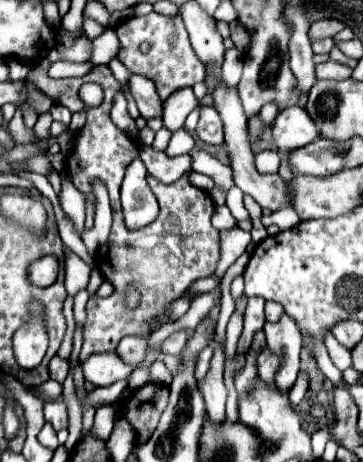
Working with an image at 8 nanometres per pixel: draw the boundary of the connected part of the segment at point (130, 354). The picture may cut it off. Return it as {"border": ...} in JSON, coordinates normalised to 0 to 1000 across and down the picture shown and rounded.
{"border":[[[344,729],[344,734],[333,734],[333,742],[317,755],[317,764],[350,790],[366,790],[366,794],[394,781],[399,760],[405,760],[405,734],[388,734],[388,729]]]}

